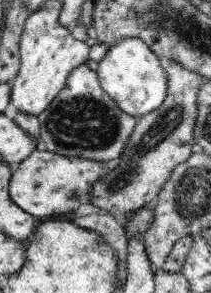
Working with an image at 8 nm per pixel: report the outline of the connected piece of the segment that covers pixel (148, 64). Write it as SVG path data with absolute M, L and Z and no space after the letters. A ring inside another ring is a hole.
M137 38L123 39L99 61L96 71L103 92L127 114L141 118L156 111L167 96L167 81L162 62L147 48L145 42Z

